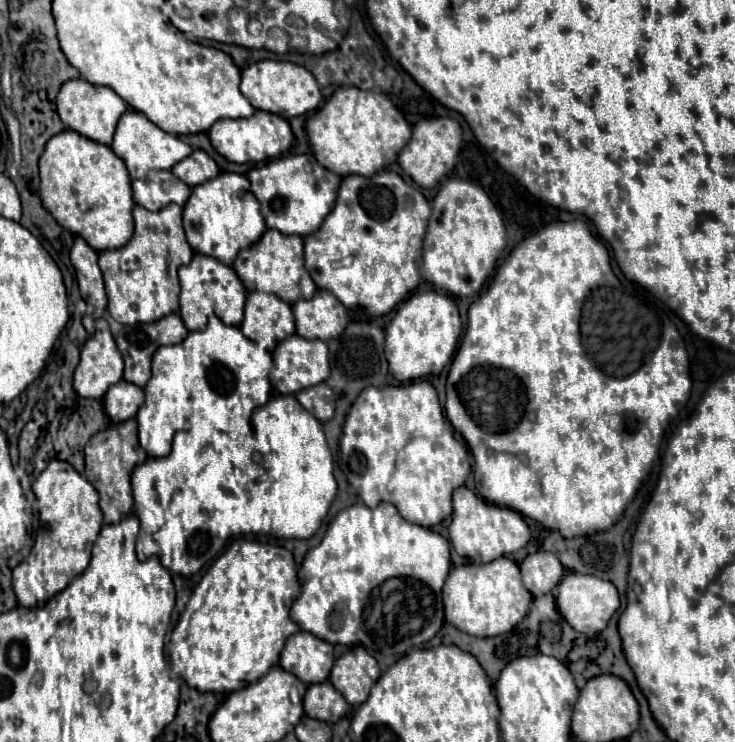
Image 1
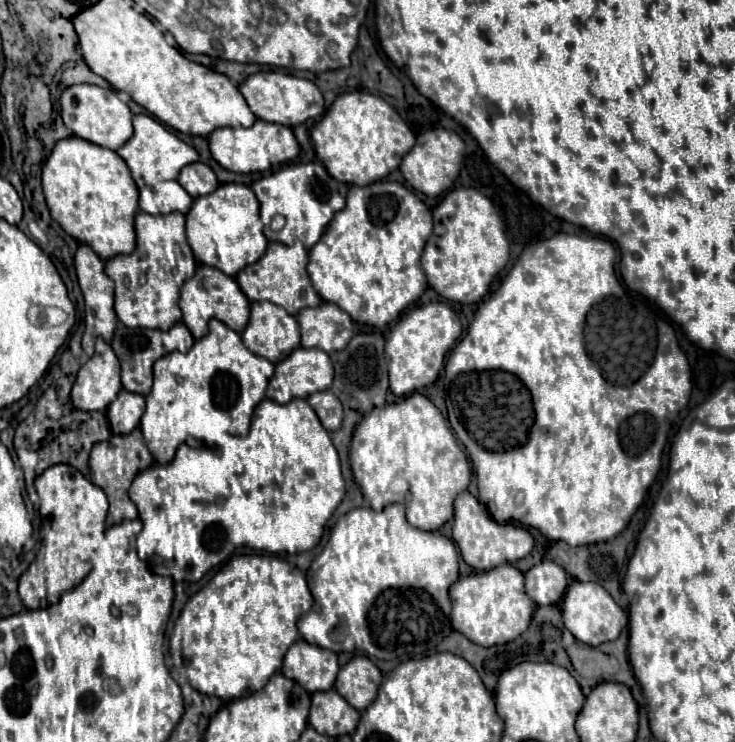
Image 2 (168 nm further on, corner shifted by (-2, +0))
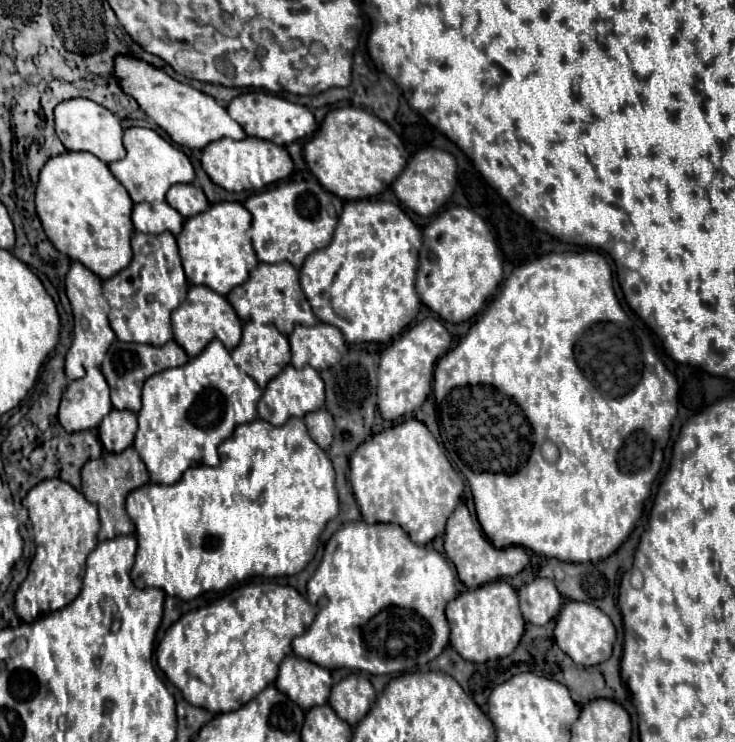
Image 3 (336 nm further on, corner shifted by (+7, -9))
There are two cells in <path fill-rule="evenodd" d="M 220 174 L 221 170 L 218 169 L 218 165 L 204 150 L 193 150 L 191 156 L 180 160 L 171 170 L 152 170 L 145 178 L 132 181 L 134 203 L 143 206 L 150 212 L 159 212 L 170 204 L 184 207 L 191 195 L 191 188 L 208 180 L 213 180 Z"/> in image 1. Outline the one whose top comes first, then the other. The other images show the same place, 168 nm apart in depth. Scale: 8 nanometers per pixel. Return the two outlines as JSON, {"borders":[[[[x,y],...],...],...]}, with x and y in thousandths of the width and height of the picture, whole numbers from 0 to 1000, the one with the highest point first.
{"borders":[[[[263,202],[260,210],[245,216],[233,226],[233,232],[259,255],[301,235],[294,218],[278,202]]],[[[207,229],[197,240],[180,244],[184,276],[216,286],[231,275],[250,279],[260,255],[252,245],[239,240],[233,229]]]]}

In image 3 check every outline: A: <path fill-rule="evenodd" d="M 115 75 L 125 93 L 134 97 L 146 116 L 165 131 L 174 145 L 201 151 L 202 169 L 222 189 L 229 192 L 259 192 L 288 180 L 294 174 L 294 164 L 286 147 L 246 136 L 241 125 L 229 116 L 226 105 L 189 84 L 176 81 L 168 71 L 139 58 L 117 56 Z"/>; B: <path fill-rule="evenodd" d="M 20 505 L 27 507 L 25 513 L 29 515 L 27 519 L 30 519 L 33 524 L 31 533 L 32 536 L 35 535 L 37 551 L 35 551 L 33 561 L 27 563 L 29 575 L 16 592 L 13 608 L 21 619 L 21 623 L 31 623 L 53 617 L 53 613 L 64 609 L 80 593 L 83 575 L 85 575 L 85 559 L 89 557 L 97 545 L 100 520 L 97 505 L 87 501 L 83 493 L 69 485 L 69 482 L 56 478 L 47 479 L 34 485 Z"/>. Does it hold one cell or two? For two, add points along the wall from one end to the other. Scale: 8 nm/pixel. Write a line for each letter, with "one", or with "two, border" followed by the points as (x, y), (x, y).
A: two, border (246, 137), (239, 140), (227, 137), (218, 138), (209, 142), (201, 151)
B: one

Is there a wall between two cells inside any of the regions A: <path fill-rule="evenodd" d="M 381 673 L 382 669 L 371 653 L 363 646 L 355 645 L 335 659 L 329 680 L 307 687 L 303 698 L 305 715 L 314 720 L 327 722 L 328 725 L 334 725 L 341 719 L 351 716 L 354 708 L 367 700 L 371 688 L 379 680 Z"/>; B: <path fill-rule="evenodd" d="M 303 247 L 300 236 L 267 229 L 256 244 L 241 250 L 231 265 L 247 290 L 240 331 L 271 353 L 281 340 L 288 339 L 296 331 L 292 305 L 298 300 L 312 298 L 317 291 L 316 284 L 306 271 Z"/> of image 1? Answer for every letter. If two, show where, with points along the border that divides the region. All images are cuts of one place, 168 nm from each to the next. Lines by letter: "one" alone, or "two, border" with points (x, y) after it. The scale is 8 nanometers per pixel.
A: two, border (329, 680), (332, 686), (353, 708)
B: two, border (247, 293), (255, 290), (268, 291), (275, 293), (291, 305)

